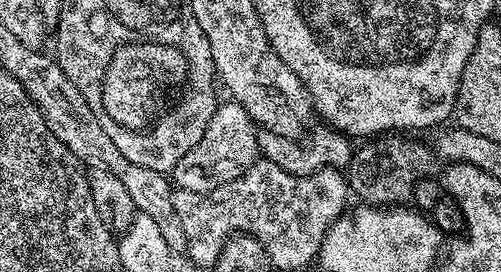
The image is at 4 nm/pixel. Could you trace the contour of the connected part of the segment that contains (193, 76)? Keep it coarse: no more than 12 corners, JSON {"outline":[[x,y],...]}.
{"outline":[[207,52],[147,130],[105,122],[130,163],[169,174],[220,104]]}

